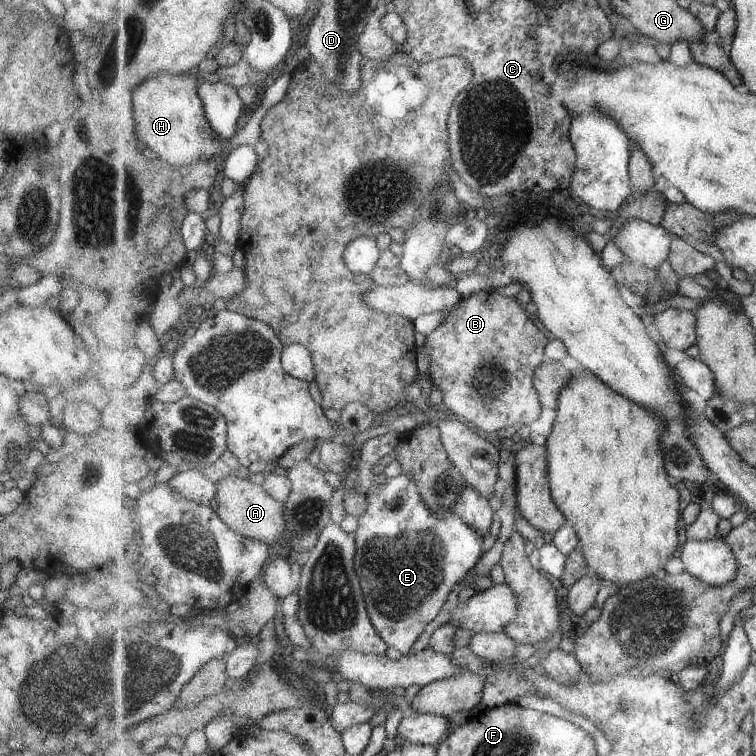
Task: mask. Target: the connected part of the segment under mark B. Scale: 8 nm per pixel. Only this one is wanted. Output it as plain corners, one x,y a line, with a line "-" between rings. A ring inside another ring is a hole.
493,289
475,292
463,298
455,308
444,311
444,320
424,342
431,354
429,375
434,386
443,390
444,409
489,435
508,426
529,425
543,412
544,406
533,382
537,368
545,363
545,348
551,338
547,338
531,314
519,306
517,299
517,296
507,297

